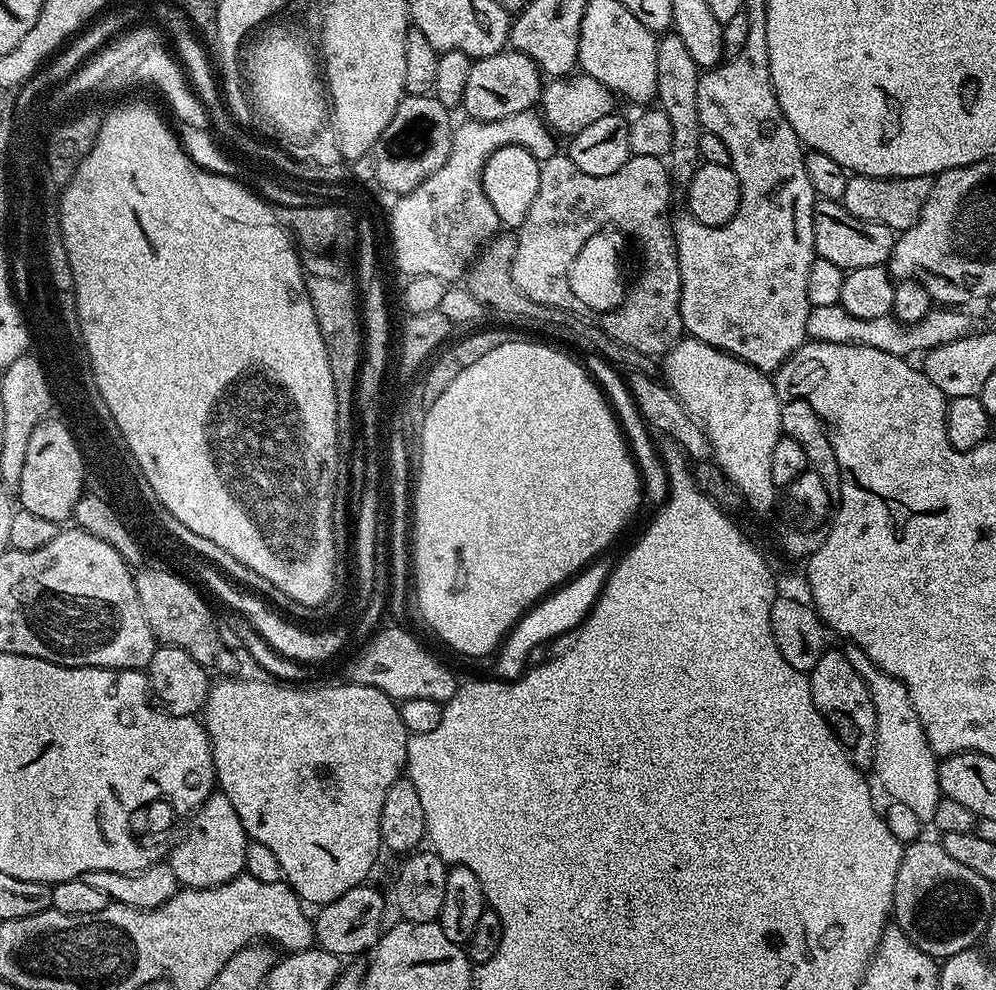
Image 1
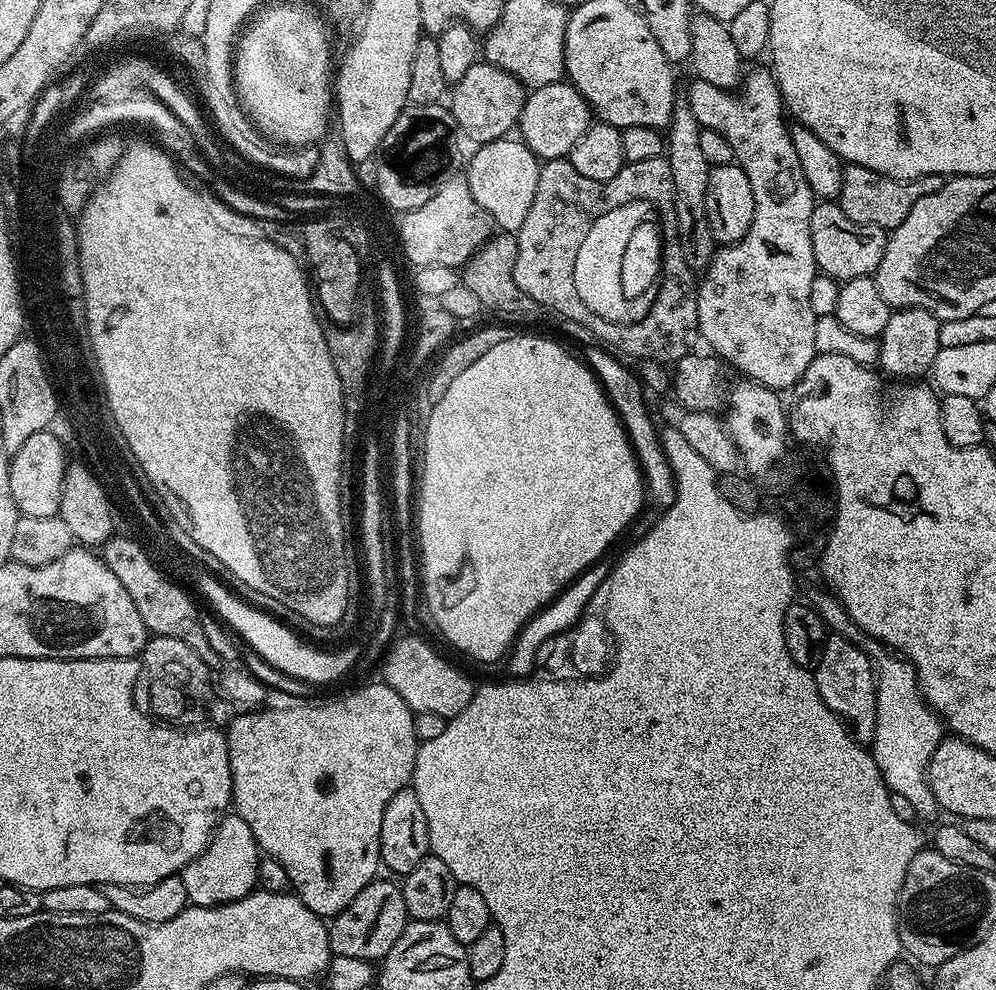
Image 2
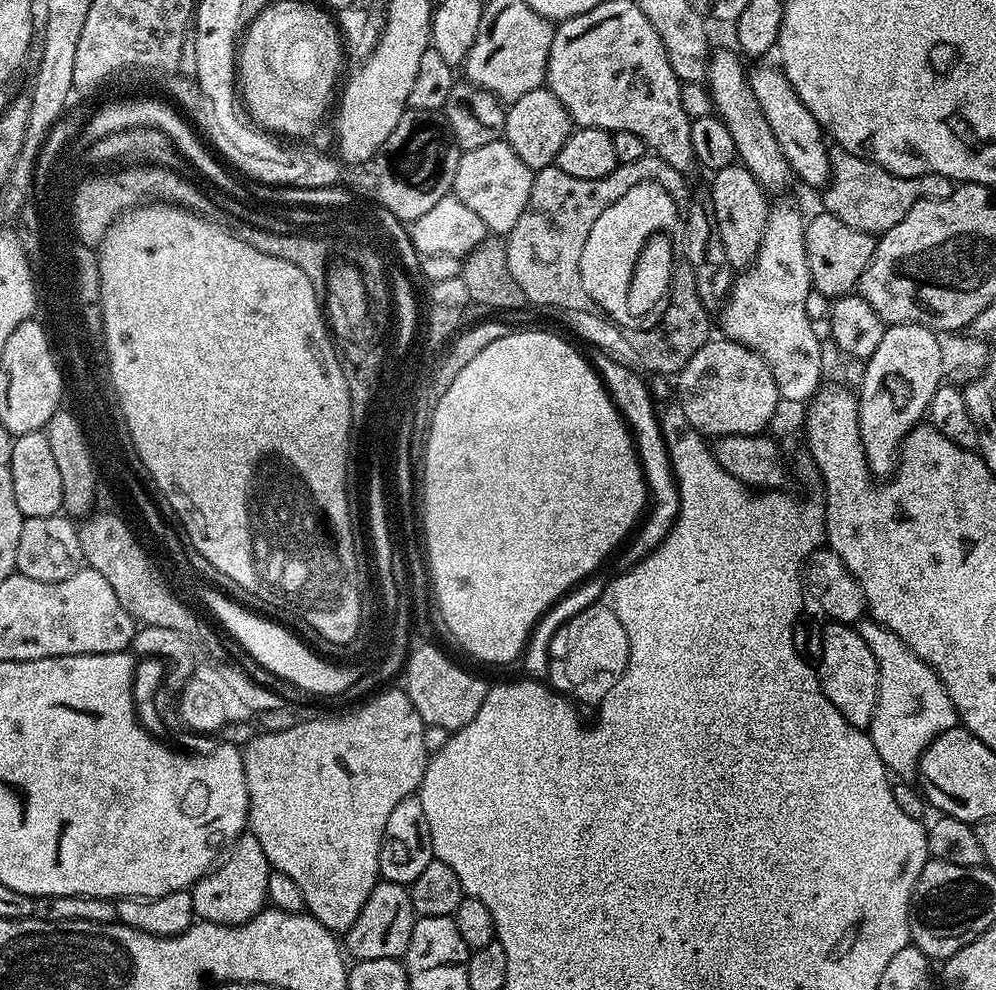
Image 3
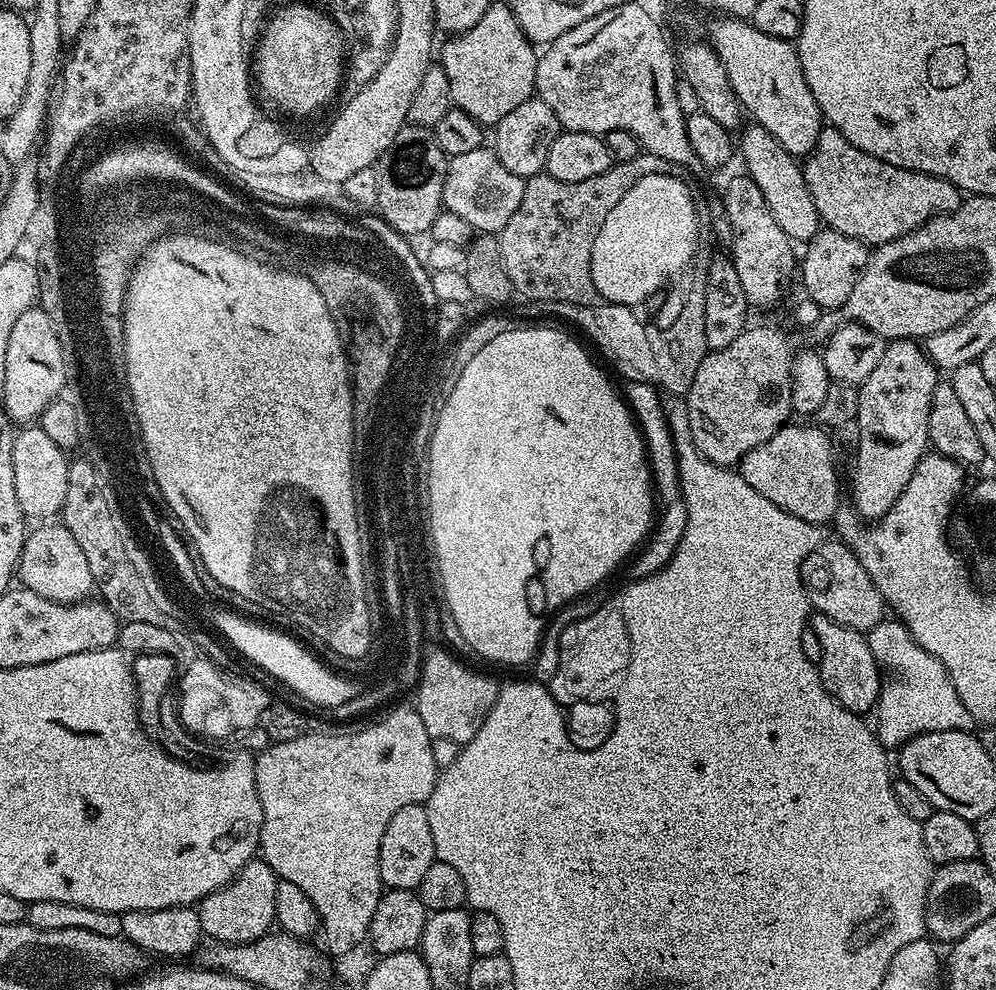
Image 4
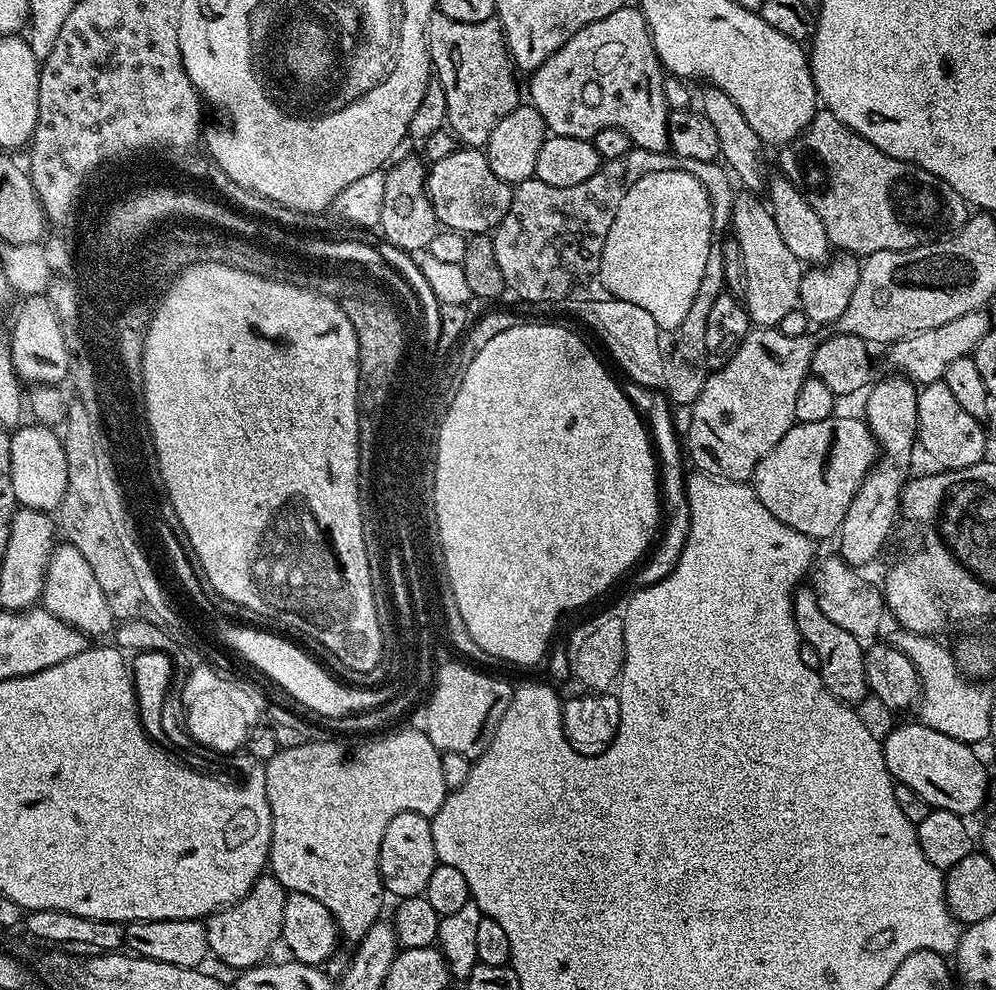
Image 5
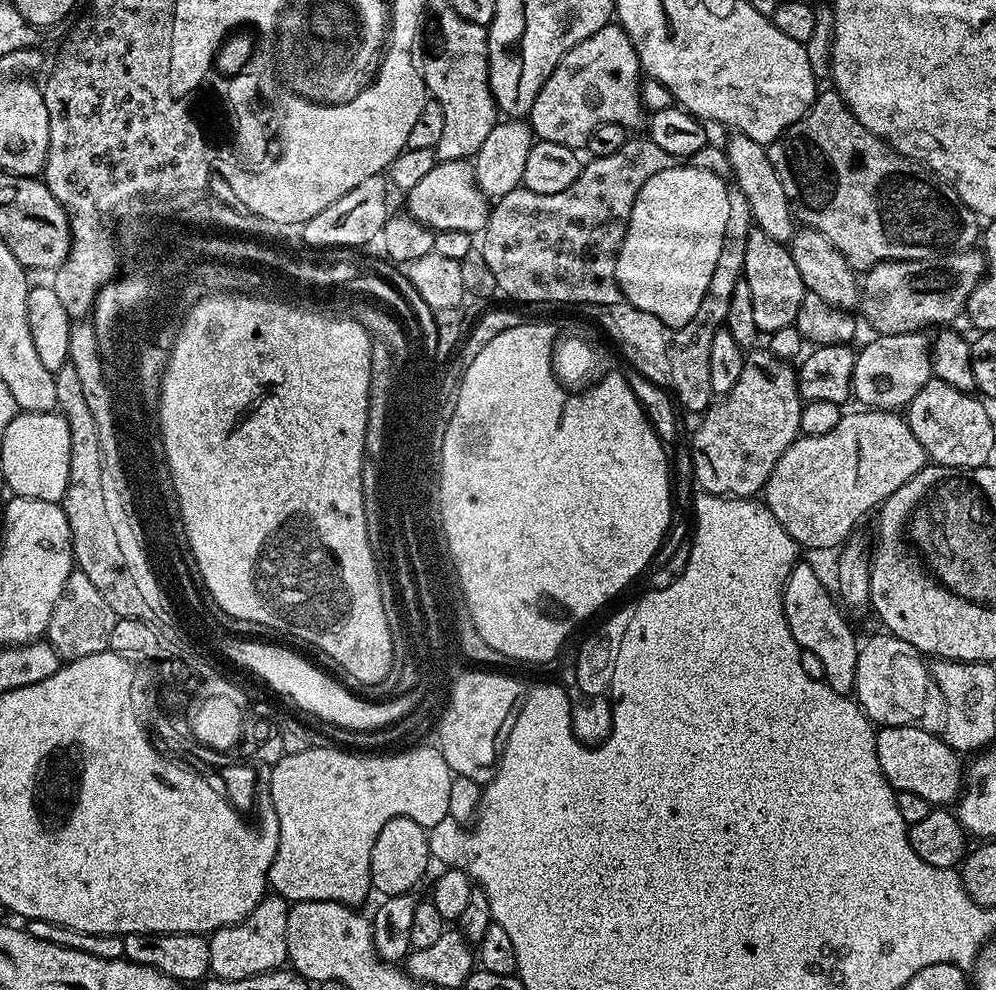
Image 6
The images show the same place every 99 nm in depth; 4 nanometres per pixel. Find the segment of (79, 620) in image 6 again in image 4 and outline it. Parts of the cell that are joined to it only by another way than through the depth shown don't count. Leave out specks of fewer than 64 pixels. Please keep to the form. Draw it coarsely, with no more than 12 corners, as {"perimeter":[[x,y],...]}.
{"perimeter":[[60,522],[25,535],[18,580],[59,604],[94,592],[86,554]]}

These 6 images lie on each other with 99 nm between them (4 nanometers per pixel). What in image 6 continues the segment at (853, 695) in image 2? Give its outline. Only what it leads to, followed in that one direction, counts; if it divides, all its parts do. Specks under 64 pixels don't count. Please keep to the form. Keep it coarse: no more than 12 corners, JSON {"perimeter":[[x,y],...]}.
{"perimeter":[[814,565],[784,583],[786,626],[848,694],[861,645]]}

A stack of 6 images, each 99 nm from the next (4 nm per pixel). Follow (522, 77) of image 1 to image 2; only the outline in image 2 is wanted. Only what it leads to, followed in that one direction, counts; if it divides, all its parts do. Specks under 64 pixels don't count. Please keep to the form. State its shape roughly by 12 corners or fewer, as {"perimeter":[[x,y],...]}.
{"perimeter":[[478,62],[451,89],[450,111],[473,145],[519,125],[525,85]]}

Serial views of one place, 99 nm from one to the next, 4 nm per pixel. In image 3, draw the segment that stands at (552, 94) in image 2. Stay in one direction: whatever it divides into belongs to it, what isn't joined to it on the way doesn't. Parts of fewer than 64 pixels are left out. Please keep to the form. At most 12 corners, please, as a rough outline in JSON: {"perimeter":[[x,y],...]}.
{"perimeter":[[546,86],[511,101],[503,139],[534,170],[574,123]]}

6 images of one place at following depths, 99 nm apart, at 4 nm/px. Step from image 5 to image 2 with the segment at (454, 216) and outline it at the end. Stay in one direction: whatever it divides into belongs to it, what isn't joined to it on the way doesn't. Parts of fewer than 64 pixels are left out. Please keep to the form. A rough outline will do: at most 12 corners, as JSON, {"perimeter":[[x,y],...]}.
{"perimeter":[[519,138],[466,160],[474,202],[499,231],[526,222],[541,161]]}

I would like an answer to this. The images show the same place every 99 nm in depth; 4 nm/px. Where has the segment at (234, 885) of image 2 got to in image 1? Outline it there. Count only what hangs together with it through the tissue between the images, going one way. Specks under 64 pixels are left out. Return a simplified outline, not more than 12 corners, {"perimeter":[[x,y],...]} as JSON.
{"perimeter":[[213,791],[166,857],[184,888],[228,884],[250,841]]}

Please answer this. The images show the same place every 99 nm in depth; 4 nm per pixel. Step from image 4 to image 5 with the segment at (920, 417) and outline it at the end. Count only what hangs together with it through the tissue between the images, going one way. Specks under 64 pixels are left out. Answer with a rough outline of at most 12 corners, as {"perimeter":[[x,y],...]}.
{"perimeter":[[877,379],[862,419],[880,457],[838,533],[864,567],[898,521],[918,444],[917,385]]}

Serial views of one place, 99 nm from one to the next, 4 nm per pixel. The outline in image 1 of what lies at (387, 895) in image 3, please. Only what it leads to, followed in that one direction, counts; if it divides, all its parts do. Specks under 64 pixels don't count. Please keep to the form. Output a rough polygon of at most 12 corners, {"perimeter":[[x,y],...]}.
{"perimeter":[[365,882],[323,905],[314,940],[341,958],[375,949],[384,896]]}

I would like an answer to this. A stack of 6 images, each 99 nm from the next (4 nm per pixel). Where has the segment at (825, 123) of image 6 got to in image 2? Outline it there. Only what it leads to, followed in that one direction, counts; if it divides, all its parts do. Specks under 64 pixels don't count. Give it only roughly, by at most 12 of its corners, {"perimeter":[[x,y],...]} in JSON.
{"perimeter":[[845,164],[840,208],[853,222],[897,228],[943,176],[895,180]]}

